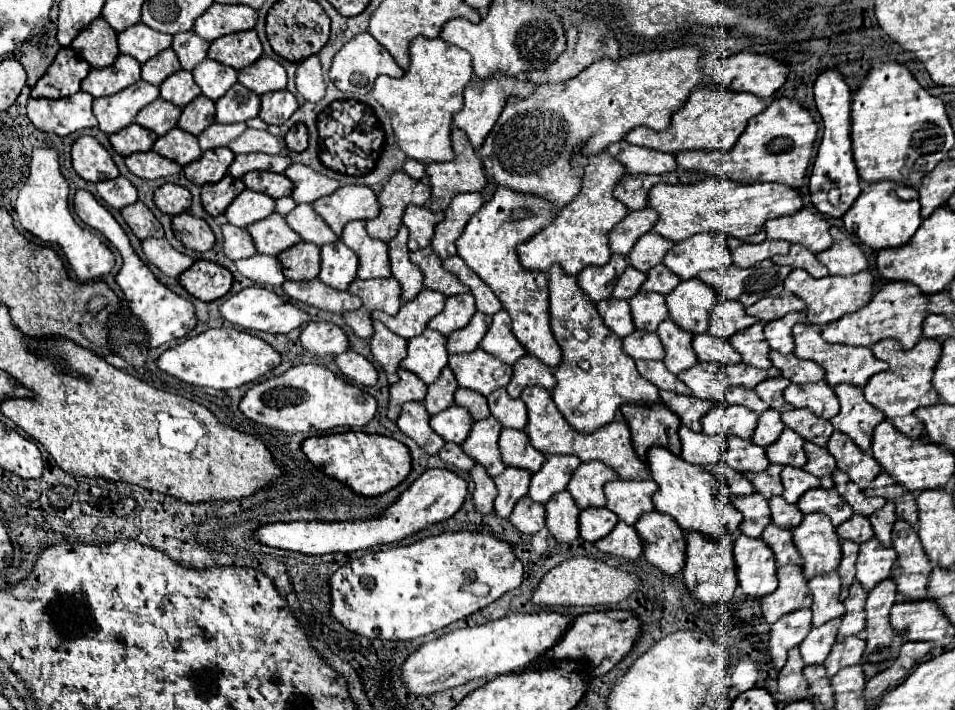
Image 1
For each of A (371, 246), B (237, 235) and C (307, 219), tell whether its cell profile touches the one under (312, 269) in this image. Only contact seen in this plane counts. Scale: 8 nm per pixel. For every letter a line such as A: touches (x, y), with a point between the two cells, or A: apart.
A: apart
B: apart
C: touches (311, 243)

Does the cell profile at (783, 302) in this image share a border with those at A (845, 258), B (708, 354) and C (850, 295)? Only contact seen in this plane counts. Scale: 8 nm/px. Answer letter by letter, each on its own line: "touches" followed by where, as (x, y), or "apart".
A: apart
B: apart
C: touches (798, 297)

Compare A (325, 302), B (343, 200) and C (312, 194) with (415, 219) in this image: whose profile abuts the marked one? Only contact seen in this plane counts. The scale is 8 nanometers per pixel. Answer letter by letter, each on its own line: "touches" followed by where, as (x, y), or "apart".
A: apart
B: apart
C: apart

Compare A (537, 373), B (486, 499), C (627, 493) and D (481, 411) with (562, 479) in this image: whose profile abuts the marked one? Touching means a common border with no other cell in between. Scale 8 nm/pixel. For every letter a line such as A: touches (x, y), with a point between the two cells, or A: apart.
A: apart
B: apart
C: apart
D: apart

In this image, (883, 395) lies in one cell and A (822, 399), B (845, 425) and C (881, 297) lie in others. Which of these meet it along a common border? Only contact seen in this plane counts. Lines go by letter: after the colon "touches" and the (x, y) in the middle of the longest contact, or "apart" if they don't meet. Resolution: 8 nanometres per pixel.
A: apart
B: touches (873, 405)
C: touches (896, 342)

